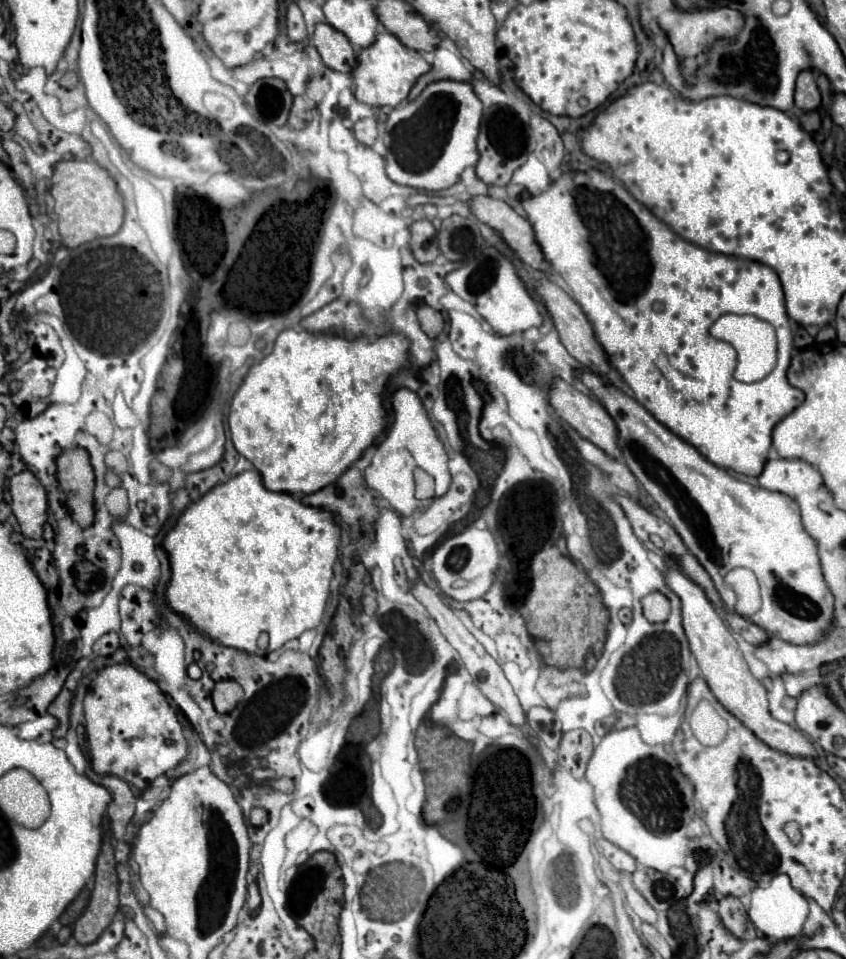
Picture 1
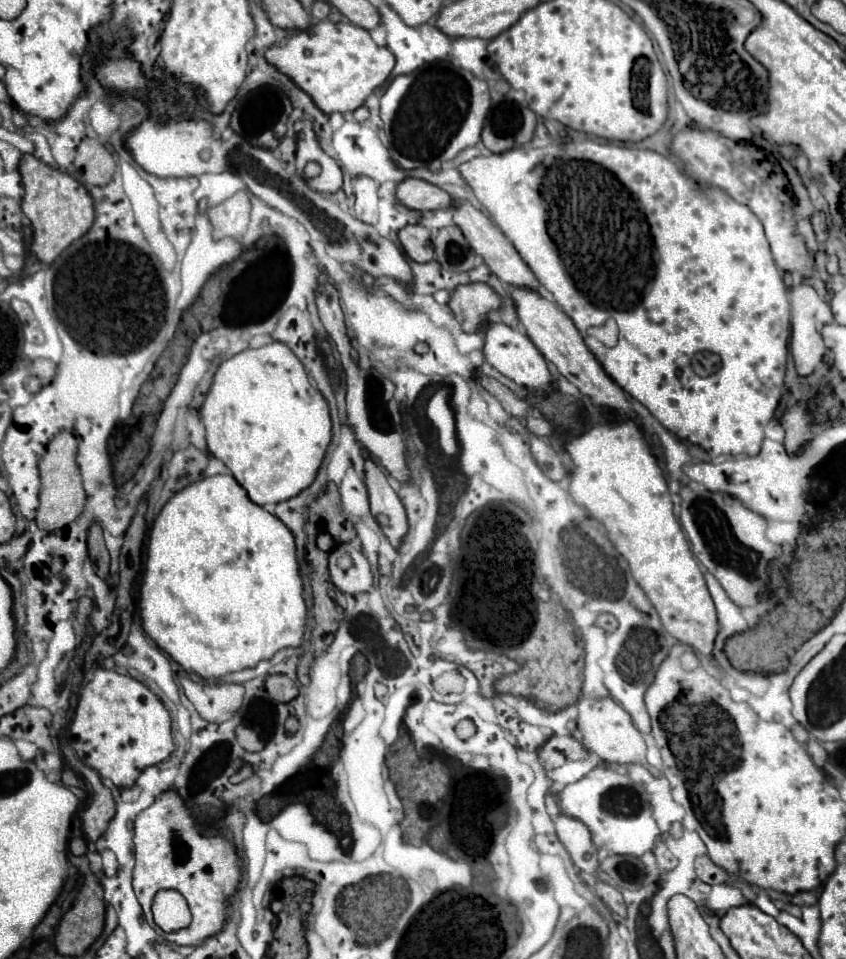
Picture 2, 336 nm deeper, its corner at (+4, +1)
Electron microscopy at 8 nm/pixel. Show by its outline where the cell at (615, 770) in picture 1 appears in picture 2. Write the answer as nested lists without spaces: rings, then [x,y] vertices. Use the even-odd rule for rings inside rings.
[[[617,766],[595,768],[579,782],[569,784],[559,794],[559,808],[565,816],[581,820],[591,830],[593,844],[597,848],[605,848],[613,854],[643,856],[645,852],[653,850],[661,834],[655,818],[651,816],[645,790],[635,784],[623,768]]]

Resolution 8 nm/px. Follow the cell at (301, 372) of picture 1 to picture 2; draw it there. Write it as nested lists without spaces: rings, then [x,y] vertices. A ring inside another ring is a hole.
[[[269,342],[261,348],[247,348],[219,364],[207,398],[199,410],[205,424],[205,438],[209,452],[219,458],[247,490],[251,502],[265,506],[289,500],[305,490],[313,480],[331,442],[329,406],[321,392],[311,386],[303,364],[281,342]]]

